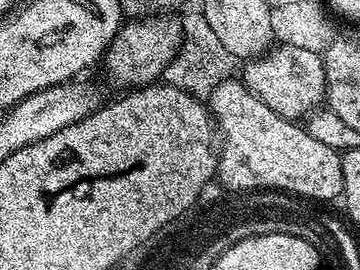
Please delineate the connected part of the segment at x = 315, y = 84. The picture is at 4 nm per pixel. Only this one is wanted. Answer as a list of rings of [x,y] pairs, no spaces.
[[[276,44],[260,57],[247,59],[243,66],[242,81],[245,88],[258,96],[268,108],[274,108],[278,116],[300,120],[300,117],[303,119],[325,101],[328,80],[324,71],[324,60],[321,55],[310,52],[309,49]]]

